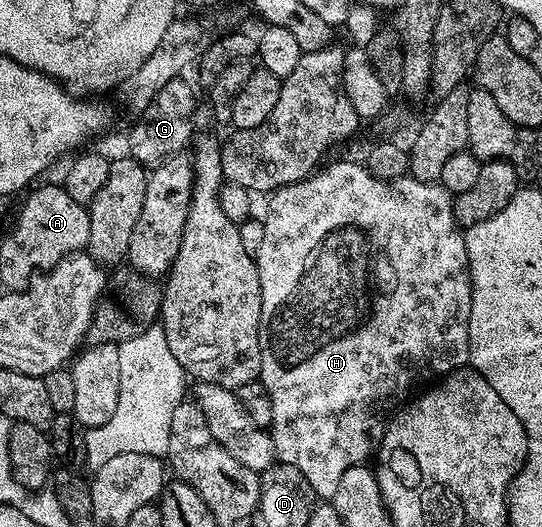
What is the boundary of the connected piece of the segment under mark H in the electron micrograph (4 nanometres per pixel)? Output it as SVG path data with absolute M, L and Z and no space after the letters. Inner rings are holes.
M340 160L337 164L330 165L329 168L321 167L313 172L311 176L307 176L306 179L287 184L285 188L278 188L267 197L268 213L263 213L262 216L264 221L262 250L258 250L254 254L256 269L258 270L258 282L260 283L260 297L262 298L262 306L260 307L260 374L258 379L266 386L266 390L270 394L270 403L274 406L274 418L272 419L270 435L276 447L277 461L302 470L302 474L306 474L306 482L310 482L310 486L321 501L331 501L332 495L338 490L338 482L342 478L342 474L346 474L346 470L350 470L350 466L365 463L369 459L367 456L370 455L369 457L371 457L379 449L384 440L384 429L389 423L390 417L409 399L410 393L408 391L419 380L433 379L432 381L435 381L437 378L443 378L448 373L455 372L456 369L465 367L469 363L468 323L470 322L470 306L472 305L472 279L468 273L468 255L466 254L464 232L461 225L456 223L456 215L452 205L453 199L453 193L445 190L438 182L413 180L411 175L403 176L401 180L379 180L374 178L374 174L368 172L363 163L355 164L352 160Z

